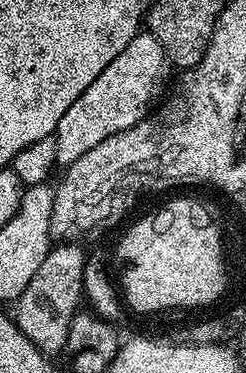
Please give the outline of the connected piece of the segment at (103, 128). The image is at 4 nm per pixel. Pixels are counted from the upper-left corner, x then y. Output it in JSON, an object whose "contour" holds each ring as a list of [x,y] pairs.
{"contour":[[[146,30],[140,31],[139,35],[133,38],[133,42],[129,42],[129,46],[125,46],[125,50],[121,50],[121,54],[117,54],[117,58],[113,58],[113,62],[109,62],[109,66],[105,66],[105,70],[101,70],[101,74],[95,79],[93,86],[89,86],[89,90],[85,90],[85,94],[81,94],[81,98],[77,98],[77,102],[73,102],[73,106],[69,106],[69,110],[65,110],[65,115],[62,116],[54,135],[57,146],[56,165],[66,166],[77,162],[77,158],[81,158],[81,154],[85,154],[85,150],[93,150],[93,146],[97,146],[97,142],[105,142],[105,138],[109,138],[121,130],[129,130],[133,126],[137,126],[137,122],[145,119],[147,113],[152,111],[156,101],[168,91],[167,68],[169,69],[169,61],[165,50],[159,47],[157,38],[153,38]]]}

